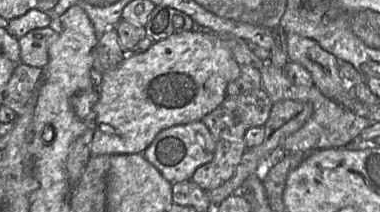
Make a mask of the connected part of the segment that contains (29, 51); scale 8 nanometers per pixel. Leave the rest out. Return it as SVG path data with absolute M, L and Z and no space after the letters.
M58 22L29 31L19 40L21 62L44 68L48 63L48 48L58 33Z

